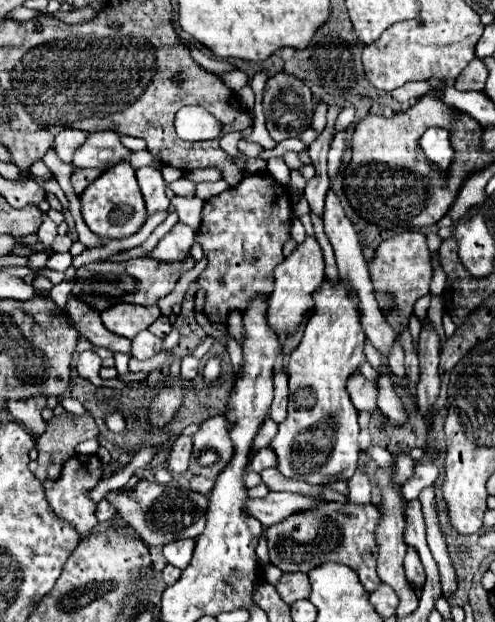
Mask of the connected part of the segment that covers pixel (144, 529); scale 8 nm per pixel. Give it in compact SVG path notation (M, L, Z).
M139 477L131 491L109 491L105 499L115 507L117 515L133 527L133 531L143 539L147 547L163 547L175 539L193 539L205 527L207 497L185 487L161 485Z

